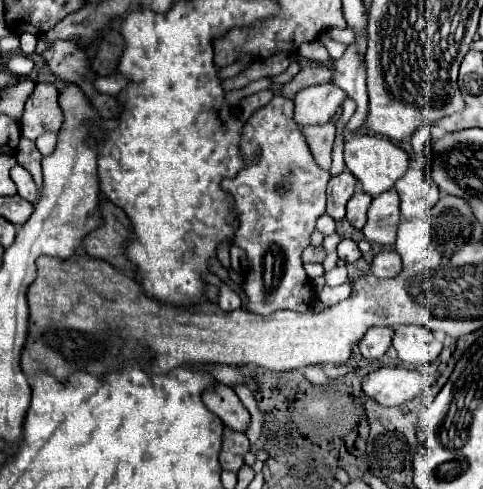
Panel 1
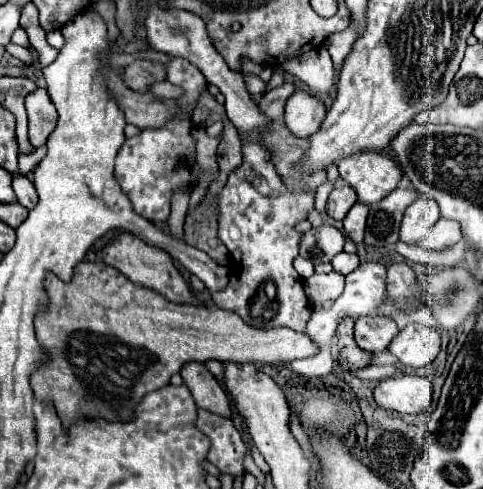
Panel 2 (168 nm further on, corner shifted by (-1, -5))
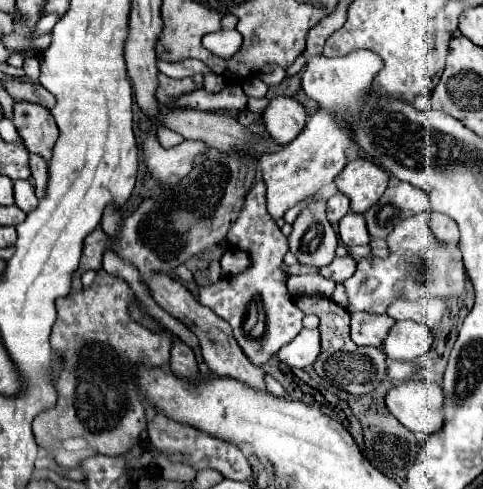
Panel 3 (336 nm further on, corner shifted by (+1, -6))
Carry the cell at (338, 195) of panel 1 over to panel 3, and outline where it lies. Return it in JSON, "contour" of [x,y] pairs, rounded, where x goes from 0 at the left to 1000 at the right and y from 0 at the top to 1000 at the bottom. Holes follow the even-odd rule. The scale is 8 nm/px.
{"contour":[[[698,395],[677,411],[677,444],[685,456],[706,452],[718,436],[723,436],[723,407],[710,395]]]}

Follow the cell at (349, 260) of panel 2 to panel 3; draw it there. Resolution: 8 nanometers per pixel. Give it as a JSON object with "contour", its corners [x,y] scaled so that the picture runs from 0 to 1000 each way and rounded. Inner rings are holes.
{"contour":[[[714,521],[714,526],[689,530],[677,546],[660,550],[660,562],[677,566],[677,571],[685,571],[694,579],[706,579],[706,575],[723,571],[735,558],[735,546],[739,546],[739,534],[731,526],[723,526],[723,521]]]}

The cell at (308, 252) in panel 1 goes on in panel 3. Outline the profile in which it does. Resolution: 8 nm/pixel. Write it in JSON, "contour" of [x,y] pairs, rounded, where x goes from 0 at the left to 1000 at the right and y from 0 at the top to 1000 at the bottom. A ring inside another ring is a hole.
{"contour":[[[665,399],[648,403],[607,456],[598,505],[623,542],[673,546],[694,530],[694,505],[702,493],[677,452],[673,415],[677,411]]]}

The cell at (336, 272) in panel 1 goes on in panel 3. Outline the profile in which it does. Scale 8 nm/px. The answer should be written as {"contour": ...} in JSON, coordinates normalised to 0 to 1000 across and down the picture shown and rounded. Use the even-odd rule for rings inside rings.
{"contour":[[[644,558],[644,562],[615,562],[615,566],[598,566],[594,575],[594,591],[602,603],[665,603],[665,607],[685,607],[694,579],[685,579],[681,571],[669,571],[660,558]]]}

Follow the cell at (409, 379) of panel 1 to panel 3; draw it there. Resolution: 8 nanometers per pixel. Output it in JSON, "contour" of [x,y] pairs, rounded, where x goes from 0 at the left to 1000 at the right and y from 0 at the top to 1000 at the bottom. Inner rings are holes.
{"contour":[[[872,775],[830,783],[801,804],[797,828],[830,869],[839,869],[851,885],[859,885],[872,898],[872,910],[880,906],[884,890],[901,890],[917,873],[917,796],[896,779]]]}

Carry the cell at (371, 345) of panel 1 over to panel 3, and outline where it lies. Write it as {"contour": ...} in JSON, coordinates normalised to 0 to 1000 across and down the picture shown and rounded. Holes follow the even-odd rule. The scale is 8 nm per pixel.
{"contour":[[[727,640],[727,693],[739,706],[785,710],[814,669],[818,652],[805,644],[772,644],[772,640]]]}

